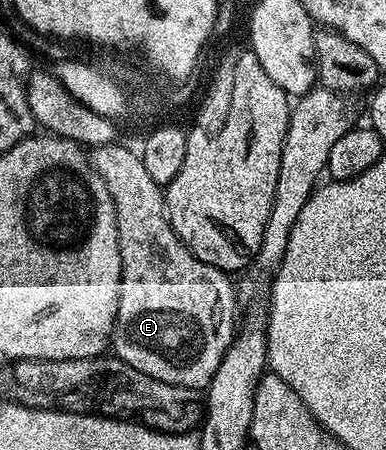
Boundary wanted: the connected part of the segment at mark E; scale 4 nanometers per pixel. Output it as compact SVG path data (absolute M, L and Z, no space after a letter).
M115 141L92 151L96 173L104 177L116 207L122 262L113 354L156 381L205 389L236 334L234 313L240 304L235 284L227 272L197 259L176 237L166 216L163 188L144 169L141 154L120 144Z

